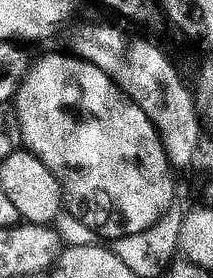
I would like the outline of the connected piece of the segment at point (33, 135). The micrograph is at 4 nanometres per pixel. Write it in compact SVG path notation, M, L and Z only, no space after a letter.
M46 54L39 62L37 59L31 65L26 78L19 85L16 107L19 114L20 128L23 130L25 149L29 150L31 154L35 154L58 177L65 201L68 203L69 213L74 214L80 220L84 220L84 224L88 224L88 228L92 228L92 232L96 232L99 239L113 240L124 236L136 236L136 232L148 232L148 228L156 225L174 207L176 201L174 193L178 190L177 184L174 183L176 171L168 158L168 152L164 148L158 129L154 127L150 117L131 98L126 97L121 88L104 71L93 66L85 58L66 54Z

